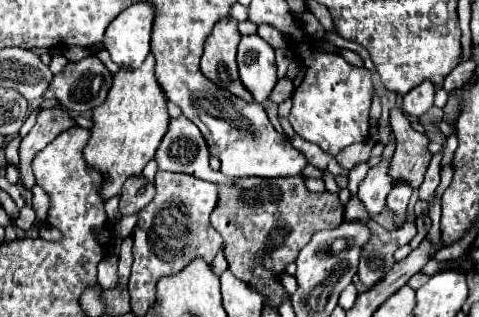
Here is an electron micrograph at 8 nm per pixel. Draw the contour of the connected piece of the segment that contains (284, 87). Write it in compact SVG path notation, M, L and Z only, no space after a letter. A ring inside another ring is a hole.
M283 77L281 81L277 81L277 87L271 91L269 99L271 99L271 101L275 101L275 103L281 103L281 101L285 101L285 99L289 99L289 97L291 97L291 91L293 91L291 81Z

